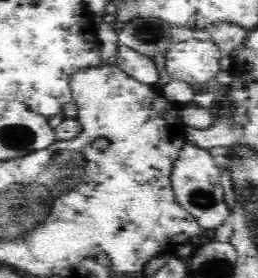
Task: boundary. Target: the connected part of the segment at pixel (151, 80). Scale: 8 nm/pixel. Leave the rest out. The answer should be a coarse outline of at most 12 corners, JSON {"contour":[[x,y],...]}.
{"contour":[[121,43],[116,66],[133,80],[156,85],[152,57]]}

